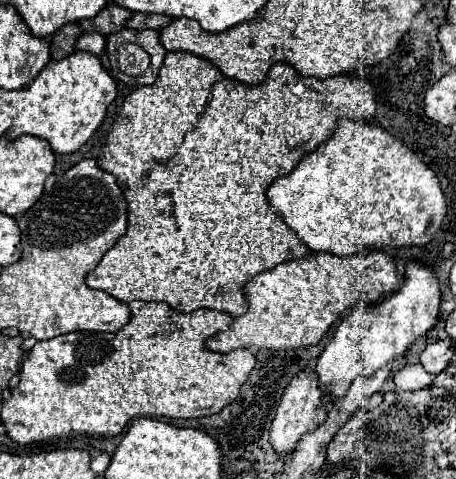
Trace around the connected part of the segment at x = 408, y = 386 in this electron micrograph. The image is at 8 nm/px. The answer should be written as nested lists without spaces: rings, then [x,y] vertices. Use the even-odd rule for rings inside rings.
[[[413,364],[413,366],[405,366],[403,370],[399,370],[395,374],[395,386],[399,390],[409,390],[409,392],[415,392],[415,390],[421,390],[425,386],[429,386],[433,382],[433,376],[429,376],[421,364]]]

